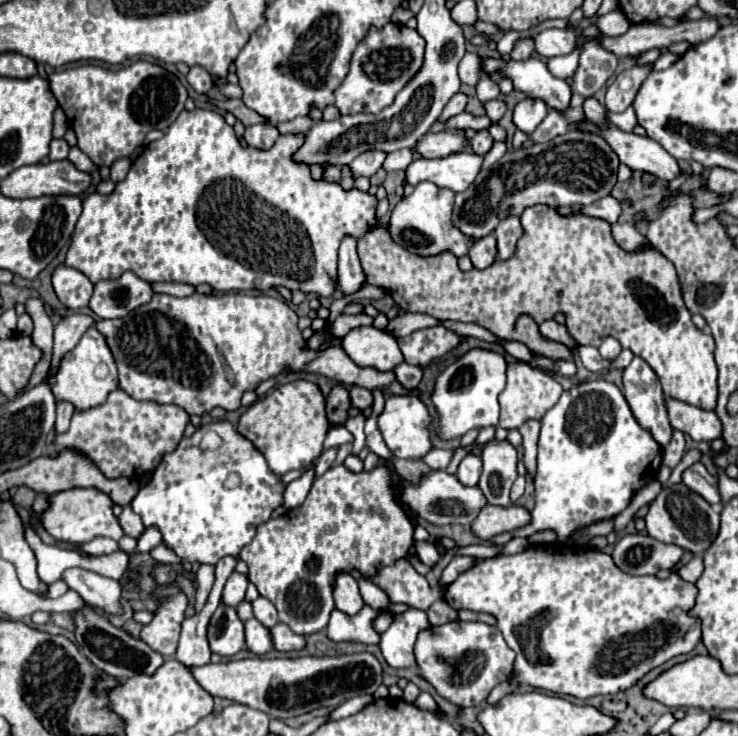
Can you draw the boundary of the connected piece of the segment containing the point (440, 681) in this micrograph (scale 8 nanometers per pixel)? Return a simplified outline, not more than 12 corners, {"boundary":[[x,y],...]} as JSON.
{"boundary":[[459,620],[419,634],[419,674],[479,706],[511,680],[495,626]]}

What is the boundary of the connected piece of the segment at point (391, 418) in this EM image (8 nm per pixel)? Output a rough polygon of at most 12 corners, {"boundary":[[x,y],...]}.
{"boundary":[[389,396],[379,416],[397,458],[433,450],[429,408],[417,396]]}

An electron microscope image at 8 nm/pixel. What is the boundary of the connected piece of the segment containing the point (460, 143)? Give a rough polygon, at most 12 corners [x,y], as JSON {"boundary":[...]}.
{"boundary":[[465,130],[427,132],[417,150],[443,158],[469,144]]}

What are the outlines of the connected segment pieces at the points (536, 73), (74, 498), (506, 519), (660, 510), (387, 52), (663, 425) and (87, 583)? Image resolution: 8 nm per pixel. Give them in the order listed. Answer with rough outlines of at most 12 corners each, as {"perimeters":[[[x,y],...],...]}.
{"perimeters":[[[483,58],[491,74],[501,68],[515,90],[541,98],[563,112],[569,84],[555,78],[539,58],[503,62]],[[97,488],[47,496],[43,528],[63,542],[123,538]],[[487,506],[471,524],[481,540],[531,524],[523,506]],[[683,482],[647,504],[647,534],[703,552],[719,512]],[[371,26],[333,92],[341,114],[379,114],[421,70],[417,28]],[[639,356],[623,370],[623,396],[637,422],[665,446],[673,428],[663,390]],[[69,568],[61,576],[83,600],[121,616],[121,586],[113,578]]]}

